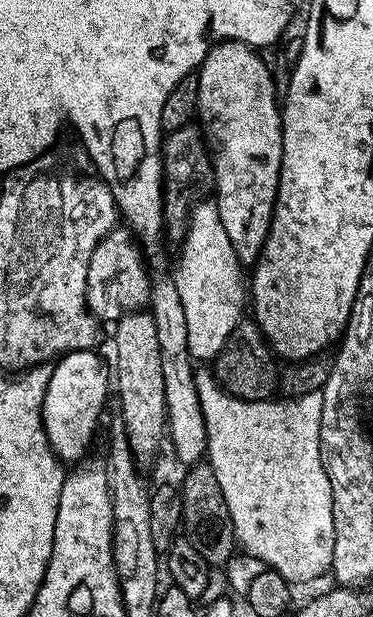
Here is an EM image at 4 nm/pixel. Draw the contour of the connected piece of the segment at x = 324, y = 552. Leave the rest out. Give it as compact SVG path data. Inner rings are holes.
M207 367L196 368L196 385L198 398L202 406L202 418L206 418L206 434L208 435L207 463L211 464L214 474L218 474L218 486L222 486L222 498L226 498L226 506L230 510L230 518L234 522L237 545L247 555L262 558L271 571L282 574L288 583L296 586L299 580L316 580L323 572L327 573L334 558L334 506L330 498L330 478L326 478L326 470L320 457L320 423L322 422L322 394L320 391L302 394L291 398L269 398L267 400L243 400L224 391L216 381L215 375L208 372Z

